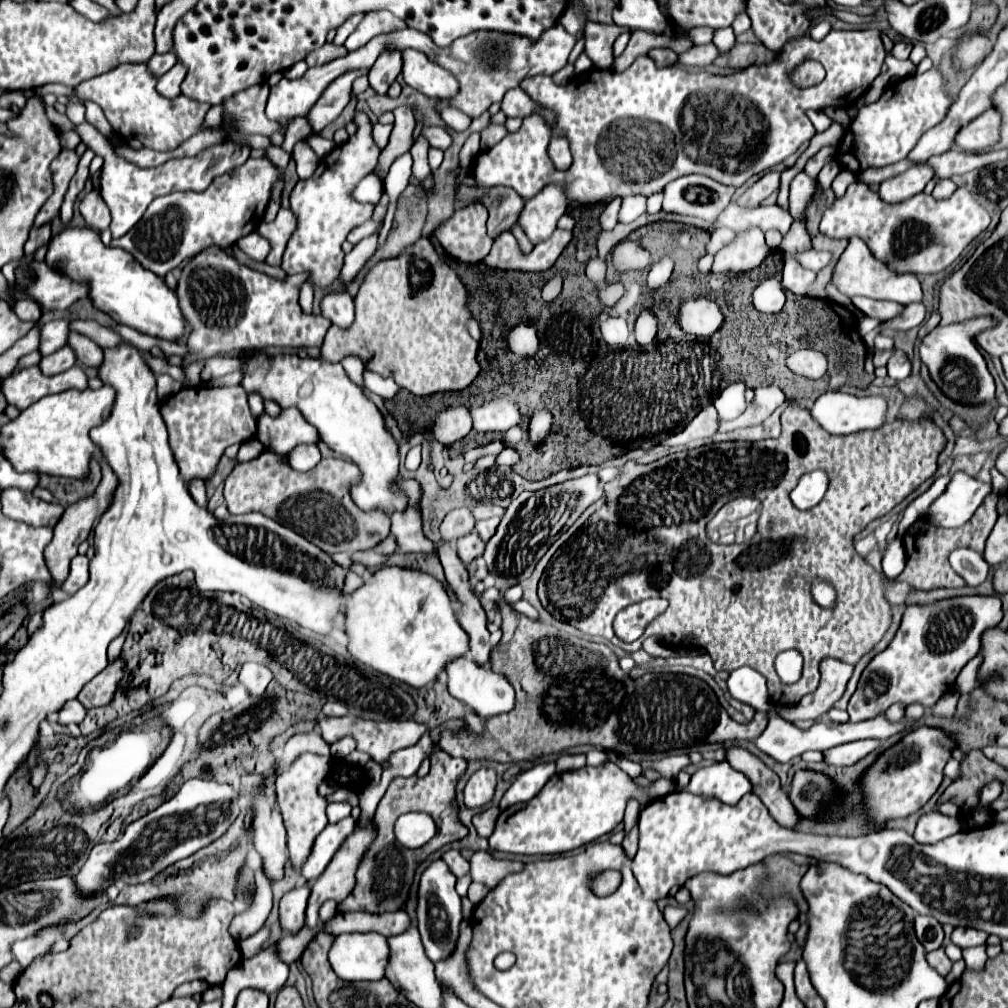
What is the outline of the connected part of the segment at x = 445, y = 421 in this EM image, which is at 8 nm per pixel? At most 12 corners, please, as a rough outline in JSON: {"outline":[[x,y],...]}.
{"outline":[[465,407],[439,414],[433,435],[451,445],[471,431],[471,415]]}

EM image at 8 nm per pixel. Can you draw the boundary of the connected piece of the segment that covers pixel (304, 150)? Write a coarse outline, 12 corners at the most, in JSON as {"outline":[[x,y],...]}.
{"outline":[[299,141],[293,149],[299,179],[313,175],[317,155]]}

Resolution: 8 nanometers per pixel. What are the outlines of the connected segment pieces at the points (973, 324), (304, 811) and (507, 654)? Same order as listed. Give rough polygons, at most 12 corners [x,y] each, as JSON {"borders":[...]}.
{"borders":[[[991,316],[937,325],[921,359],[959,403],[993,401],[995,383],[975,343]],[[301,753],[275,779],[289,857],[301,867],[327,825],[317,787],[333,757]],[[501,603],[491,669],[517,705],[451,757],[649,753],[755,739],[683,673],[603,643]]]}

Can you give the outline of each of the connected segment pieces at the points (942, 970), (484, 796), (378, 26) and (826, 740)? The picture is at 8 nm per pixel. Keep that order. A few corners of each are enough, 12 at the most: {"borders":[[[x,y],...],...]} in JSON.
{"borders":[[[943,949],[927,953],[929,963],[943,977],[951,971],[951,961]],[[479,769],[465,785],[465,805],[483,807],[495,793],[493,769]],[[369,11],[347,37],[345,49],[355,51],[375,35],[405,29],[393,13]],[[771,715],[755,745],[775,761],[909,731],[913,719],[819,721],[809,729]]]}

